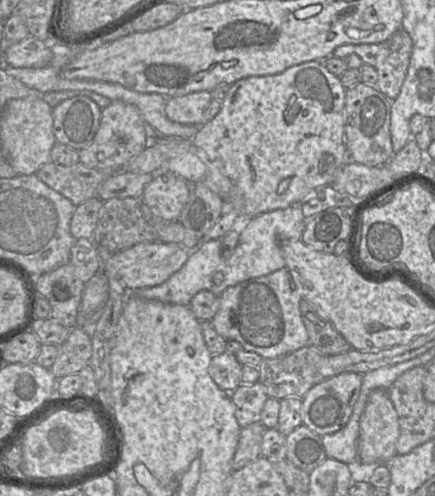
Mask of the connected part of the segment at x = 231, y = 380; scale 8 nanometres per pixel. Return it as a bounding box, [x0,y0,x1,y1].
[209,351,243,392]

